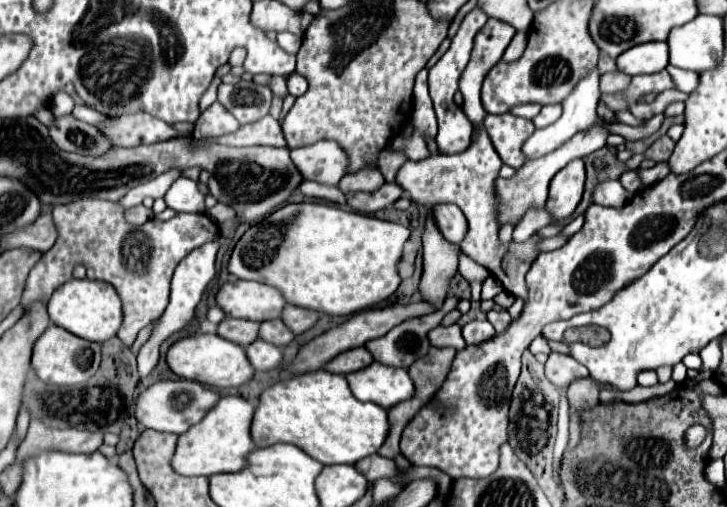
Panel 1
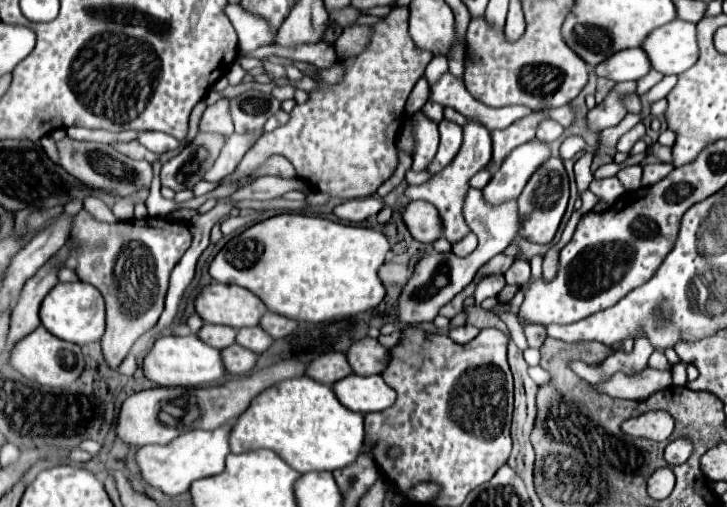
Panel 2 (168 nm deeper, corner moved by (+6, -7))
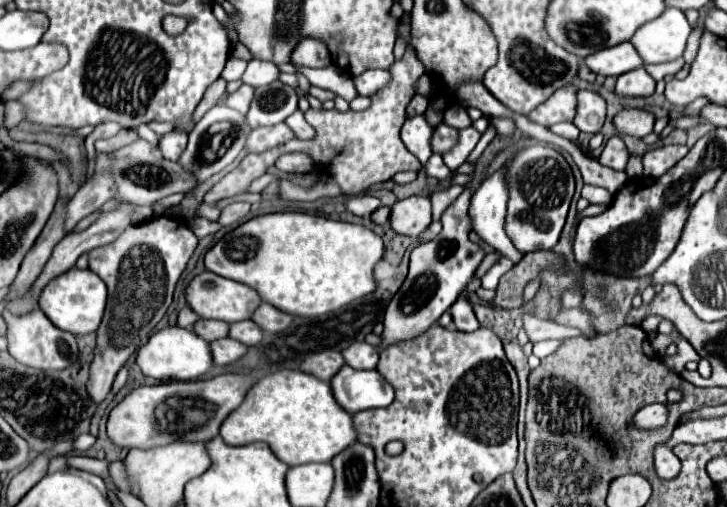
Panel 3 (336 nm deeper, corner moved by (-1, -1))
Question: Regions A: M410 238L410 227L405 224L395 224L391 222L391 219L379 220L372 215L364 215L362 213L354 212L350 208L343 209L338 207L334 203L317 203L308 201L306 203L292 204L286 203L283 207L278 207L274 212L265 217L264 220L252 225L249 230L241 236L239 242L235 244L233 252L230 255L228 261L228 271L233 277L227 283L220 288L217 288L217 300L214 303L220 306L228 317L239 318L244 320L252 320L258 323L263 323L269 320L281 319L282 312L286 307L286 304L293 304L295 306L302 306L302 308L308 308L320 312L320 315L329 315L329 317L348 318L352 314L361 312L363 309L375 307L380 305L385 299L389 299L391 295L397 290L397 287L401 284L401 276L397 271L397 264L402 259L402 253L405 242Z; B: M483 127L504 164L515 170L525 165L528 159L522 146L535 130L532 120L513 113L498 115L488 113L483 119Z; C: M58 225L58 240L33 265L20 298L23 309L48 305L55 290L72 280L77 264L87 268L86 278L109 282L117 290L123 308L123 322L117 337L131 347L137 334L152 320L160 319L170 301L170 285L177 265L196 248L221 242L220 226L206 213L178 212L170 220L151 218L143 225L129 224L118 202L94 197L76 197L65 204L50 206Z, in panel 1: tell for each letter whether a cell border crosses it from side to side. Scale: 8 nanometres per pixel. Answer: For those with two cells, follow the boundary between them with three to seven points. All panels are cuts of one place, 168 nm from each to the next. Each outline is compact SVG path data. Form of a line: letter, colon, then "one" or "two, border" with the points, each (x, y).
A: two, border (233, 278), (257, 280), (273, 285), (288, 302)
B: one
C: one

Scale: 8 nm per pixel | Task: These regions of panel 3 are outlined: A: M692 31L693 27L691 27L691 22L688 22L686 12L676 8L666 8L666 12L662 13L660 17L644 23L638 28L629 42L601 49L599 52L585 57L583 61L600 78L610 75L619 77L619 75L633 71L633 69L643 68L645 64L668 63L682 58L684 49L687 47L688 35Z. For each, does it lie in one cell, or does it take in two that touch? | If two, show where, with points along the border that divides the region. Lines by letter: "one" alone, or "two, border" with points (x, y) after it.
A: two, border (629, 41), (637, 52), (645, 63)

